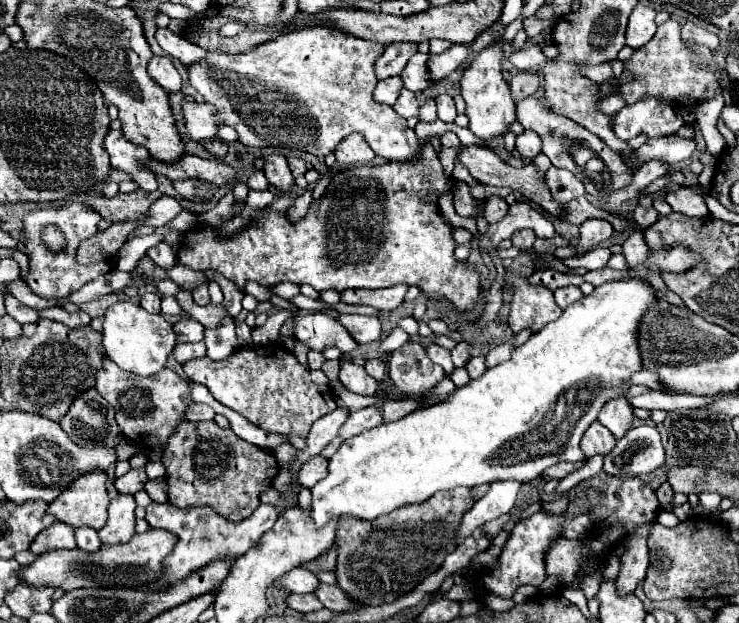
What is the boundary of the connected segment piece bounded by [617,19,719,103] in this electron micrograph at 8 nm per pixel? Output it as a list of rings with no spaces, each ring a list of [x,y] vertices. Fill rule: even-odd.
[[[669,19],[667,23],[659,25],[655,37],[641,49],[637,49],[631,61],[625,63],[625,69],[637,75],[635,81],[623,83],[617,89],[617,93],[621,93],[627,103],[643,99],[645,95],[655,95],[657,99],[663,99],[663,103],[675,103],[675,97],[677,99],[691,97],[701,101],[705,89],[717,83],[719,65],[715,61],[715,55],[703,45],[687,47],[681,41],[679,33],[681,33],[681,25],[675,19]]]

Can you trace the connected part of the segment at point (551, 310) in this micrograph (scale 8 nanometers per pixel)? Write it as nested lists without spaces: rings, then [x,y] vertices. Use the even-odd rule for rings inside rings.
[[[515,277],[509,313],[509,327],[515,335],[523,329],[537,333],[553,319],[559,319],[559,315],[561,309],[553,299],[551,289],[533,287],[523,277]]]

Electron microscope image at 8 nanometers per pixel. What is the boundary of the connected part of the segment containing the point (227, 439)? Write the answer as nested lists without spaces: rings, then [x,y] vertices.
[[[185,421],[177,427],[175,435],[171,435],[167,447],[163,449],[161,463],[167,469],[167,483],[169,483],[169,503],[175,507],[213,507],[219,515],[229,521],[243,521],[247,519],[259,505],[259,495],[271,487],[271,481],[279,473],[277,459],[271,451],[255,447],[243,439],[239,439],[231,429],[221,429],[215,421],[191,423]]]

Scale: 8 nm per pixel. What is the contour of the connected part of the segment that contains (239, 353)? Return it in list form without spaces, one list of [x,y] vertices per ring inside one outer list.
[[[281,343],[239,347],[233,355],[221,361],[213,361],[209,357],[191,359],[183,363],[183,371],[189,381],[205,385],[221,405],[241,413],[253,425],[269,433],[307,439],[311,425],[319,417],[337,409],[331,387],[315,385],[309,377],[309,369],[305,369]]]

